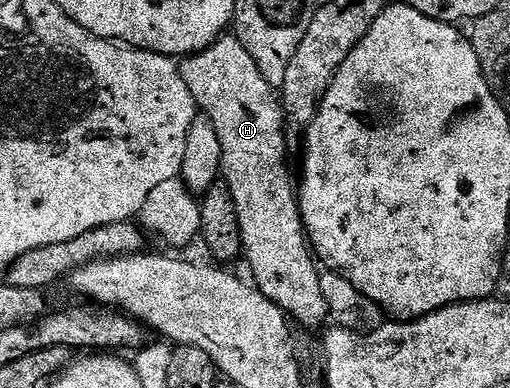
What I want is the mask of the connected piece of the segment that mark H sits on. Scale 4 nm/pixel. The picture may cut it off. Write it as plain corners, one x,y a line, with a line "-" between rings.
233,34
222,36
207,50
184,57
179,67
200,115
211,118
211,126
215,126
215,134
219,134
219,146
223,150
221,176
223,183
231,190
231,198
235,198
235,210
239,210
243,260
249,263
252,283
268,300
275,302
275,306
282,308
290,321
298,325
301,323
305,328
319,327
329,320
321,285
322,269
305,234
294,177
293,180
289,177
289,164
285,161
287,117
278,93
267,82
267,78
259,74
259,66
255,66
255,58
247,54
247,46
243,46
243,42
239,42

